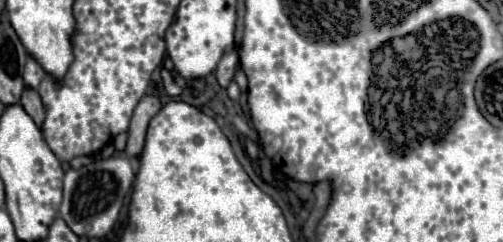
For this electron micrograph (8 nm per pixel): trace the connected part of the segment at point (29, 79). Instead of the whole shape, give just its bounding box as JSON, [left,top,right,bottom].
[23,57,45,89]

